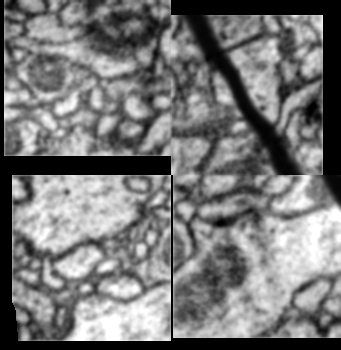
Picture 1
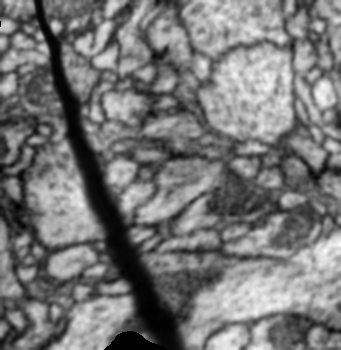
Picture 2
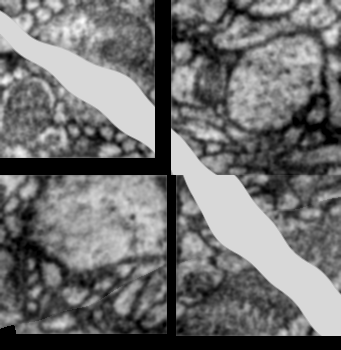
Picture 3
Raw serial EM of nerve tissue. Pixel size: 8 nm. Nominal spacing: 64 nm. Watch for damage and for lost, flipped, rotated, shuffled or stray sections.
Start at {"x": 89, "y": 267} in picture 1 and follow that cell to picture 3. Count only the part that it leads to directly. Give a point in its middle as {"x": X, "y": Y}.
{"x": 73, "y": 294}

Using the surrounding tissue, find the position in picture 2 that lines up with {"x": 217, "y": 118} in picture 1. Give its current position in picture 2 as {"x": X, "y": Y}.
{"x": 215, "y": 143}

